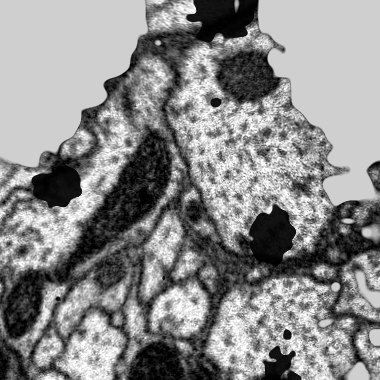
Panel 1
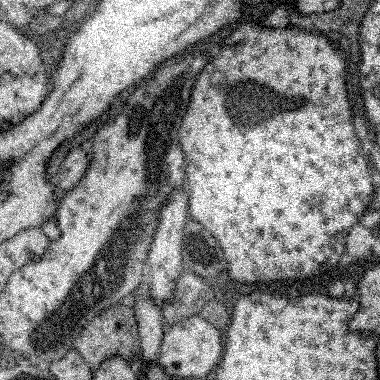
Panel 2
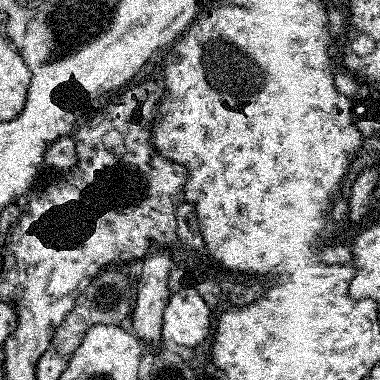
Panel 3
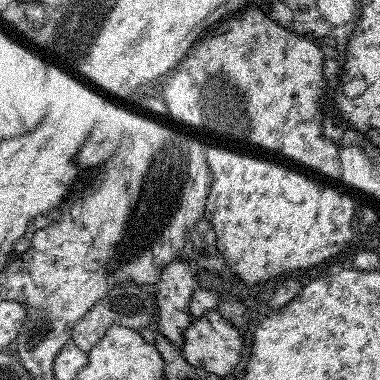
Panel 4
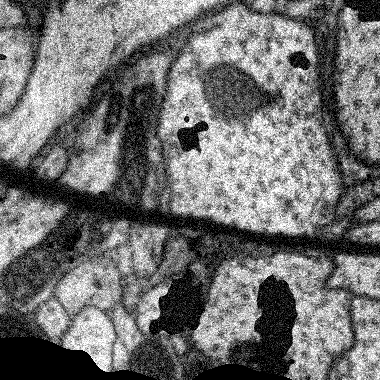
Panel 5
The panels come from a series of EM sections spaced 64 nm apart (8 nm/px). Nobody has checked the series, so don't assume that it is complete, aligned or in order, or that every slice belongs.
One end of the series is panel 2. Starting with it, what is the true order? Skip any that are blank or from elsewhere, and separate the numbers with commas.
2, 5, 1, 4, 3

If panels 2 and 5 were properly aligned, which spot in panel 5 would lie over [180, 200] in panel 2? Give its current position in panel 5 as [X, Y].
[159, 200]

